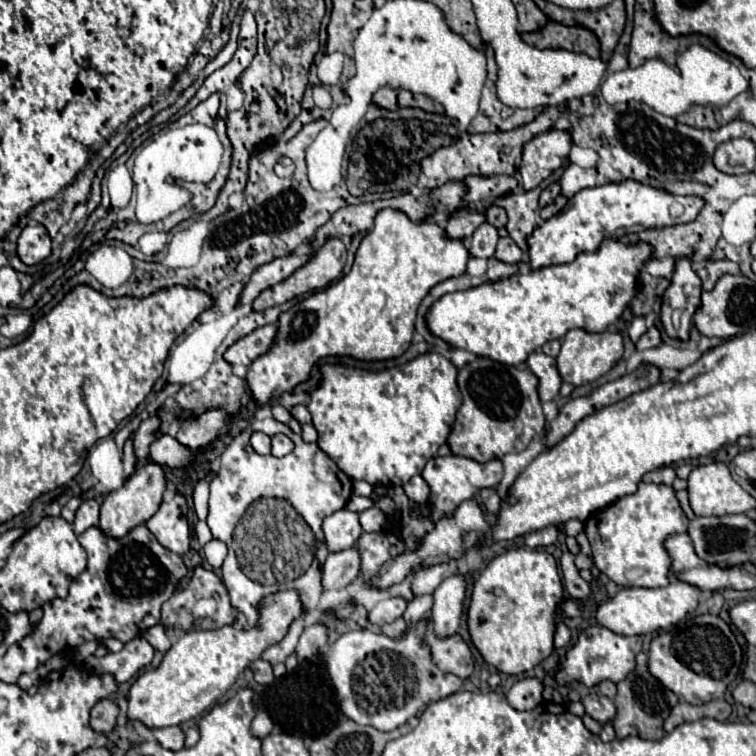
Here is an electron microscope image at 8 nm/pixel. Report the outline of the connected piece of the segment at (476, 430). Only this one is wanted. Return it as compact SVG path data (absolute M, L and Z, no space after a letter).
M476 358L474 362L462 366L458 370L458 388L464 402L450 430L450 452L476 462L488 462L526 450L532 438L542 434L546 428L536 386L538 378L526 364L506 366L490 358Z

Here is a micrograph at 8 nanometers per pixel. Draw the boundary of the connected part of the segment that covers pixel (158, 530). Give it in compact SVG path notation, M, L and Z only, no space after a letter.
M176 492L170 502L162 502L158 514L146 522L156 540L176 554L184 554L190 548L190 526L186 520L186 498Z

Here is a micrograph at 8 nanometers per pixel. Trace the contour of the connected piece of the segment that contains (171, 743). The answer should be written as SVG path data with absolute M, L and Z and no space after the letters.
M172 726L172 728L154 728L152 734L156 736L156 740L168 748L168 750L182 750L184 748L184 732L180 726Z

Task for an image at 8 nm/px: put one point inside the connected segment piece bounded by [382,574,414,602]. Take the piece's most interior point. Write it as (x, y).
(403, 589)

